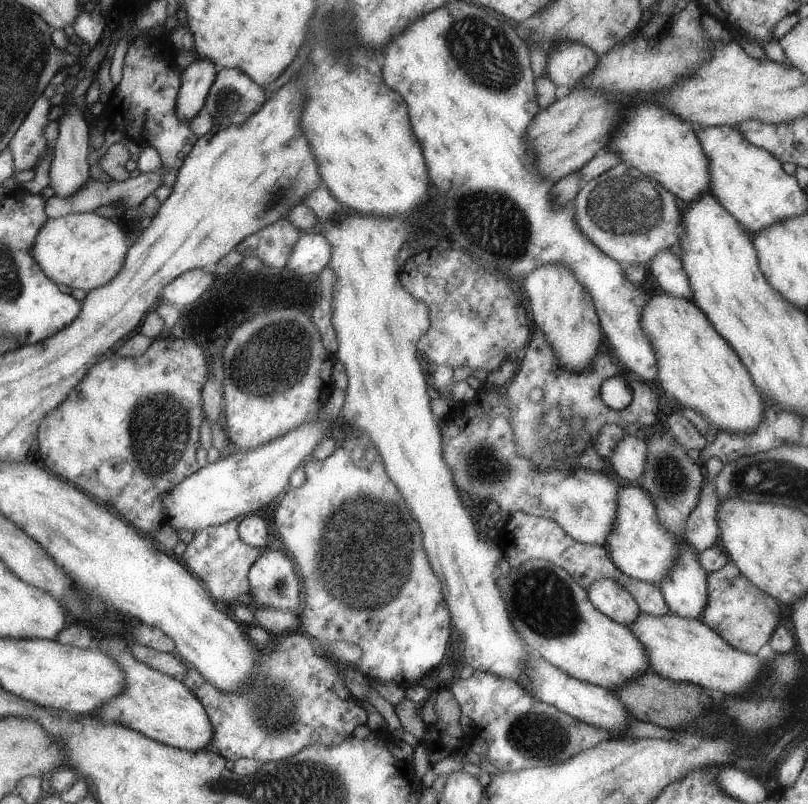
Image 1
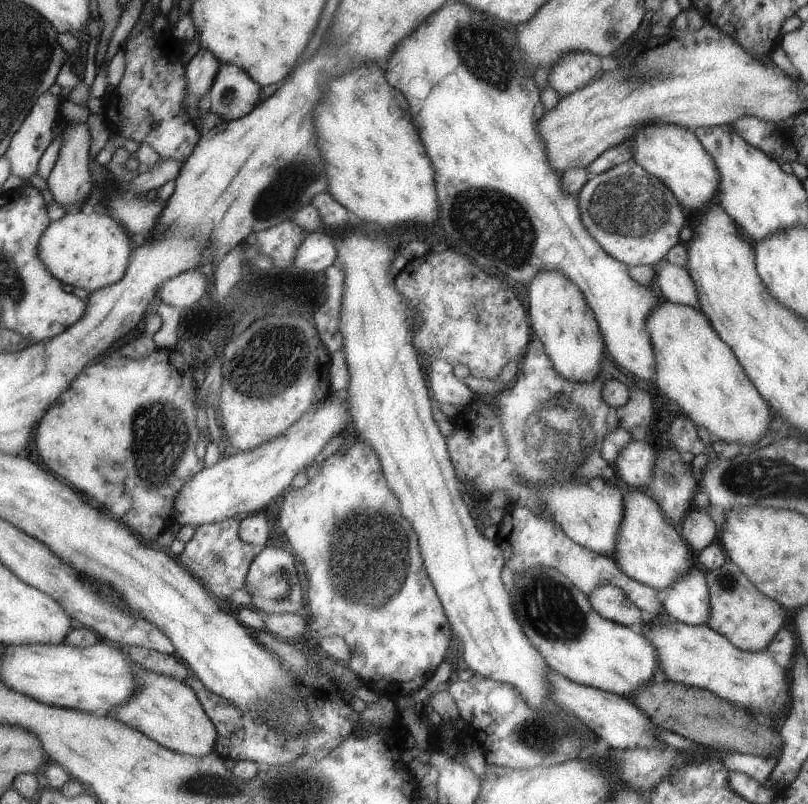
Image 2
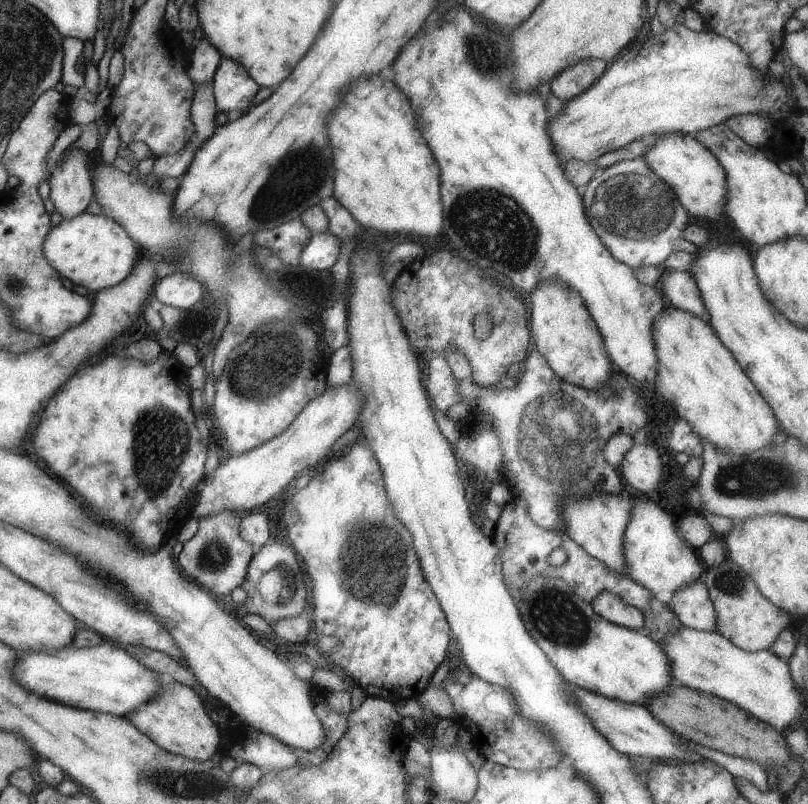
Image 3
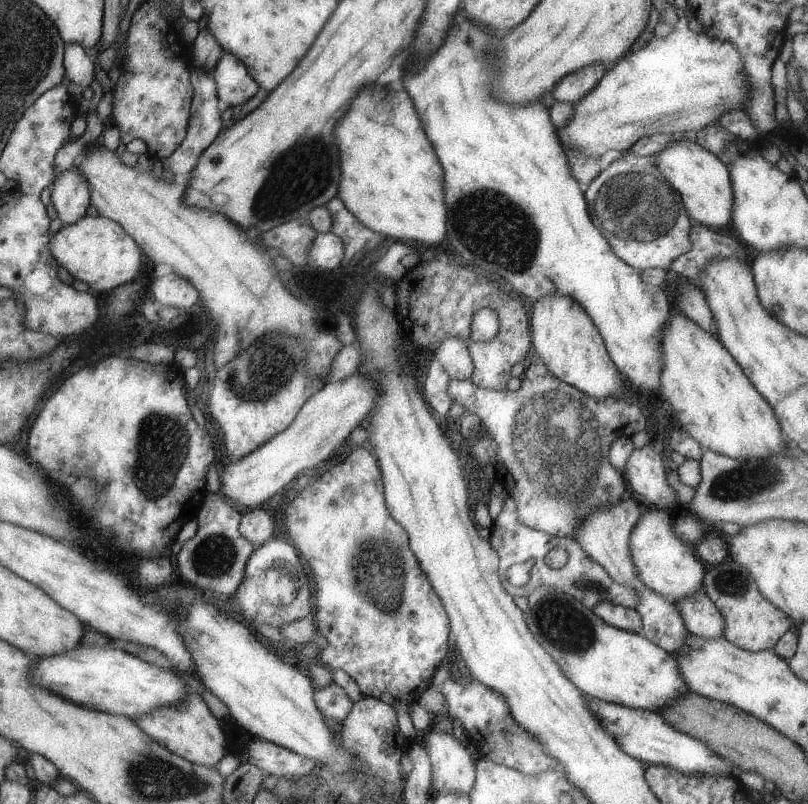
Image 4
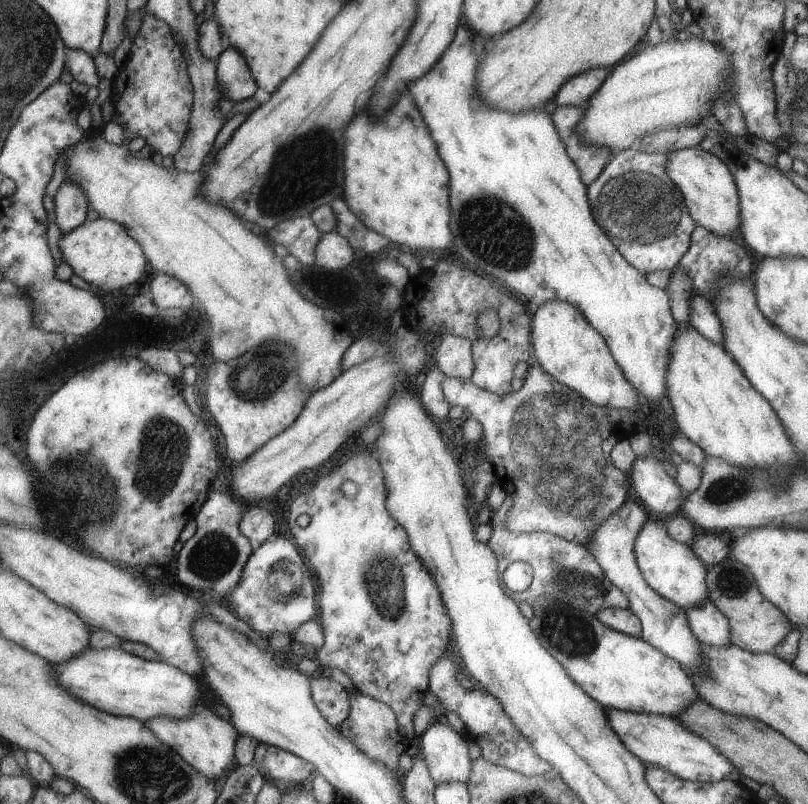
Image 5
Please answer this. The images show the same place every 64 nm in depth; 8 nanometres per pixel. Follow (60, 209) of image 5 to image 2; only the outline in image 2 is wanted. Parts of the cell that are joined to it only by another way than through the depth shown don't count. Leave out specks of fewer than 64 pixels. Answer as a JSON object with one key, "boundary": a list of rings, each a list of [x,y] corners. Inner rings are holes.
{"boundary":[[[61,122],[60,126],[61,146],[55,158],[55,164],[51,168],[46,184],[49,192],[52,194],[52,200],[55,200],[59,206],[63,206],[69,211],[71,208],[80,209],[86,205],[85,198],[93,190],[95,184],[91,182],[91,172],[89,172],[89,144],[91,138],[85,122]]]}

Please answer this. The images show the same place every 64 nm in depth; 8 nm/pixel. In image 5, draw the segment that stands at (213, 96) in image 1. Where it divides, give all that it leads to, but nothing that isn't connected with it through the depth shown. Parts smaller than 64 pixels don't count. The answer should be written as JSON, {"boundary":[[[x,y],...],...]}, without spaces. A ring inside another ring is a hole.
{"boundary":[[[229,45],[216,58],[215,75],[221,98],[237,102],[253,96],[257,90],[244,57]]]}

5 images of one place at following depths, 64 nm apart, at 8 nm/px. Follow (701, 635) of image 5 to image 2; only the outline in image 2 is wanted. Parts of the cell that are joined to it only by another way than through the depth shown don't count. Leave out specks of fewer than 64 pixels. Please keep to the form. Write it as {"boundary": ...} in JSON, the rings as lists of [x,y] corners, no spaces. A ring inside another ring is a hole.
{"boundary":[[[695,562],[687,574],[665,588],[665,613],[685,624],[707,625],[709,593],[704,570]]]}

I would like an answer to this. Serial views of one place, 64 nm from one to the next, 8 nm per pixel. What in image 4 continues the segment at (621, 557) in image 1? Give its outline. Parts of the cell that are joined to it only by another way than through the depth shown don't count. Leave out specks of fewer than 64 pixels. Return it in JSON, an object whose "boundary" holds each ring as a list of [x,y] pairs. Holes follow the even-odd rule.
{"boundary":[[[646,505],[640,506],[639,512],[641,513],[639,520],[629,532],[629,556],[631,556],[633,568],[637,570],[639,580],[650,591],[661,596],[671,596],[674,601],[702,590],[702,580],[707,567],[696,556],[692,546],[675,536],[673,522],[671,524],[667,511]]]}

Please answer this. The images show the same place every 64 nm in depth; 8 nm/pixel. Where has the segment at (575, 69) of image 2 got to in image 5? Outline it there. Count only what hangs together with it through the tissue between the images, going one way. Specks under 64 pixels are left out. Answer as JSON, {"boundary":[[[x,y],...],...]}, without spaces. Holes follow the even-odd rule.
{"boundary":[[[603,68],[587,70],[583,74],[573,76],[559,88],[559,94],[555,94],[555,103],[560,106],[584,107],[589,101],[589,96],[603,84],[607,72]]]}

